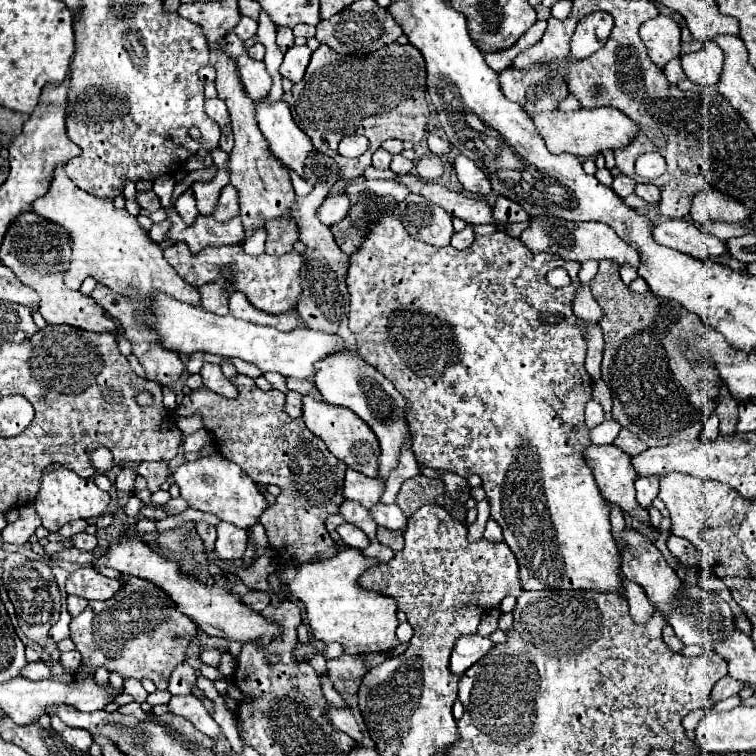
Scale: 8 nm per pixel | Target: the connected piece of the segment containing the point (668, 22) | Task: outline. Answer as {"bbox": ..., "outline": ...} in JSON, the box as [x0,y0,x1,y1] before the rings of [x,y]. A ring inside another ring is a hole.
{"bbox":[639,14,681,68],"outline":[[[657,14],[655,18],[647,20],[639,28],[639,36],[647,46],[649,58],[657,66],[663,68],[671,58],[679,56],[679,44],[681,44],[679,26],[671,16]]]}

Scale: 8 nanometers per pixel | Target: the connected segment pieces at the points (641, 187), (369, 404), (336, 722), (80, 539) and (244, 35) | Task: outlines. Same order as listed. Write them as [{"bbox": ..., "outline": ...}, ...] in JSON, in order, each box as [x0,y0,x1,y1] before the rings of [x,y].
[{"bbox":[635,184,659,204],"outline":[[[637,184],[635,186],[635,194],[639,198],[643,198],[649,204],[657,204],[659,202],[659,188],[653,184]]]},{"bbox":[315,354,411,480],"outline":[[[333,354],[325,360],[319,360],[319,364],[315,368],[317,368],[315,384],[317,384],[319,392],[323,394],[325,402],[353,410],[375,432],[375,436],[381,444],[379,478],[387,480],[389,474],[399,464],[401,446],[411,438],[411,430],[409,430],[409,424],[405,418],[409,406],[407,406],[403,394],[399,394],[395,390],[395,386],[383,374],[379,374],[375,368],[371,368],[359,354]]]},{"bbox":[329,706,363,742],"outline":[[[329,706],[329,718],[331,718],[331,722],[333,722],[333,726],[337,730],[349,734],[357,742],[363,740],[363,734],[361,734],[361,730],[357,726],[357,720],[353,718],[349,708],[333,708],[333,706]]]},{"bbox":[71,532,97,550],"outline":[[[79,532],[71,540],[73,540],[73,546],[79,550],[93,550],[97,546],[97,538],[93,534],[87,534],[87,532]]]},{"bbox":[233,16,257,40],"outline":[[[241,16],[241,20],[239,20],[239,24],[235,26],[235,30],[233,30],[241,40],[249,40],[249,38],[253,38],[255,36],[255,32],[257,32],[257,20],[253,20],[253,18],[247,18],[247,16]]]}]

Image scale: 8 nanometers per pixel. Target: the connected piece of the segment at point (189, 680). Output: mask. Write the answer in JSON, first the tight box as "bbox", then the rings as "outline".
{"bbox":[169,660,195,696],"outline":[[[185,660],[183,664],[179,664],[173,672],[171,672],[171,678],[169,678],[169,692],[173,696],[179,696],[179,694],[189,694],[191,688],[195,686],[195,670],[191,668],[191,664]]]}

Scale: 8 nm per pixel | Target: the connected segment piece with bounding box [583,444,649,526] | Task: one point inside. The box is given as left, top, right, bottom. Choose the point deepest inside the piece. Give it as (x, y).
(612, 469)

